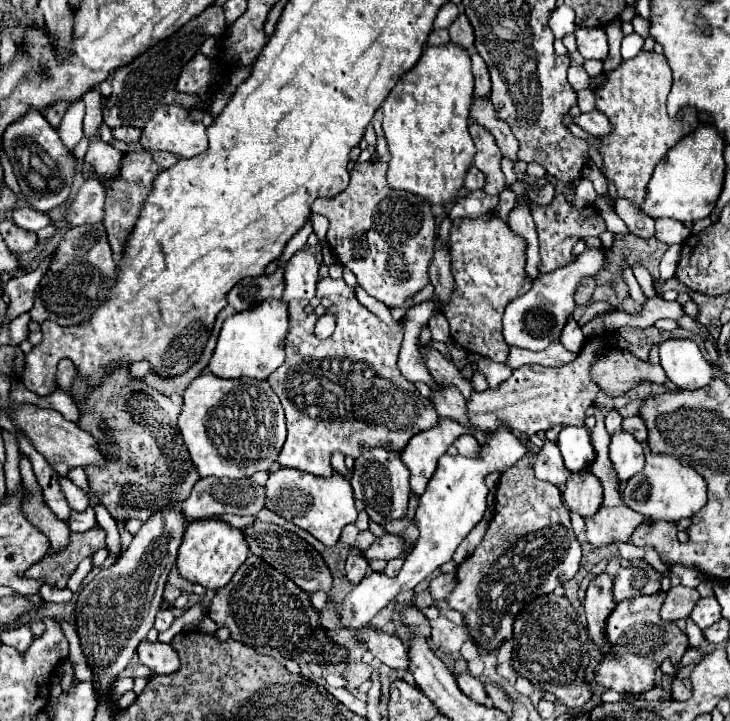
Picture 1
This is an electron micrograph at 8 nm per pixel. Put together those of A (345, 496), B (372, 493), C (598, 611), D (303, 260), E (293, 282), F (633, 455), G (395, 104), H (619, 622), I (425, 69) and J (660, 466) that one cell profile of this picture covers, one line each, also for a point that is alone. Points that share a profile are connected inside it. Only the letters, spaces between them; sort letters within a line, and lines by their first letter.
A
B
C
D E
F
G I
H
J

